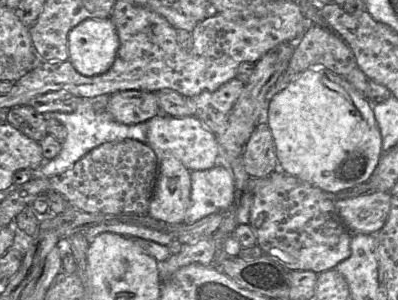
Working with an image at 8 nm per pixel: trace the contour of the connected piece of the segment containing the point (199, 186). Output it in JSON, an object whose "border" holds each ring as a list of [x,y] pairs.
{"border":[[[220,163],[207,170],[191,171],[190,181],[190,205],[185,214],[184,224],[192,224],[210,214],[226,211],[233,205],[236,206],[237,215],[240,209],[239,197],[242,196],[243,190],[235,187],[232,175]]]}

